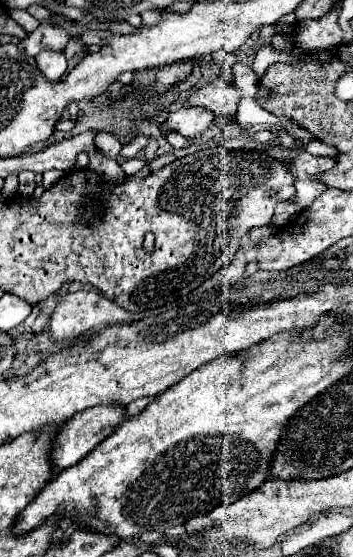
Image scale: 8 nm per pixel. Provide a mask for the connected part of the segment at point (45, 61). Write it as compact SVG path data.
M41 50L41 54L37 54L37 68L49 78L49 80L61 80L61 76L67 72L69 60L63 52L55 52L55 50Z

